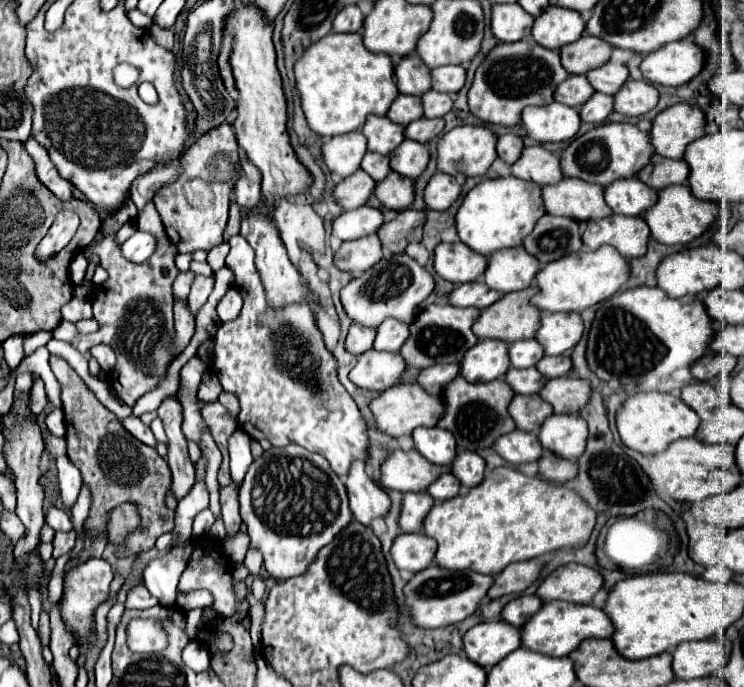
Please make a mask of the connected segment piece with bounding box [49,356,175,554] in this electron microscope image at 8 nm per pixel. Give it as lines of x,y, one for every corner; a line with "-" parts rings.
51,356
49,364
61,386
61,400
63,400
65,426
67,426
65,440
69,440
67,456
81,470
83,482
93,492
93,506
89,518
85,520
87,536
95,540
99,534
105,534
107,514
123,502
135,502
141,512
141,526
129,536
125,546
119,546
119,552
139,554
143,550
153,548
155,540
161,534
173,530
175,514
165,506
165,494
171,486
171,472
167,462
157,454
155,448
137,442
121,426
115,414
109,412
95,398
95,394
87,388
87,384
79,378
79,374
69,366
67,360
63,360
61,356

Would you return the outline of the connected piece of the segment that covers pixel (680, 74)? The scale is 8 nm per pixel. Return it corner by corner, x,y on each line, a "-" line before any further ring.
683,38
677,42
667,42
661,50
643,56
639,70
651,84
681,86
701,72
703,62
703,50

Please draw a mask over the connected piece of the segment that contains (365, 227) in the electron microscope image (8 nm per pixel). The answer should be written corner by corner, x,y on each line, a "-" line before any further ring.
361,206
355,210
345,210
333,220
333,236
339,240
357,240
361,236
375,234
383,224
383,214
377,208

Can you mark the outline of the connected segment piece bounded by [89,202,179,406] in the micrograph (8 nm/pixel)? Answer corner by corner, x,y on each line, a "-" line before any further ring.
147,202
143,212
137,216
138,230
151,232
157,236
157,250
145,264
131,264
121,256
121,246
114,240
114,235
101,236
97,244
89,250
99,256
101,266
109,272
105,284
95,290
93,296
93,316
101,324
95,336
103,336
103,344
109,344
117,354
117,364
111,372
111,386
117,396
127,404
135,406
137,398
145,392
153,390
159,380
165,376
167,366
171,364
171,340
173,340
173,296
171,284
179,274
173,258
177,248
169,238
165,238
165,230
161,226
161,216
157,214
153,202

